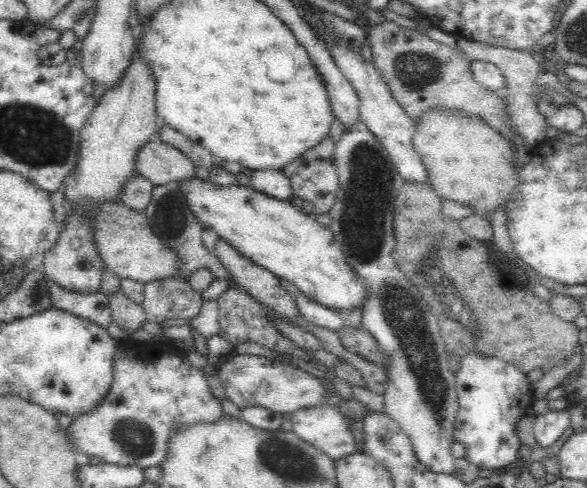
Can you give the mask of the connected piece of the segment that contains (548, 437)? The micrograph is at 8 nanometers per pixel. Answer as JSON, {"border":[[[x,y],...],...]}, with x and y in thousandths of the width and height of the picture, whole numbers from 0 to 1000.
{"border":[[[908,818],[901,836],[903,846],[913,857],[908,877],[911,906],[927,916],[944,910],[971,875],[969,844],[963,838],[935,840],[932,826],[930,818]]]}

